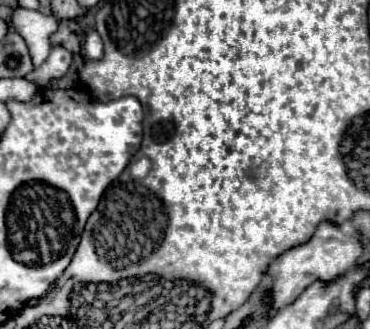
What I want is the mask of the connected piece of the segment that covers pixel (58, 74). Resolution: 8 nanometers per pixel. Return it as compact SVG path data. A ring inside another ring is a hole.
M52 47L46 63L42 63L36 71L32 71L32 79L40 87L44 87L52 79L62 79L68 73L70 65L72 65L72 53L66 51L64 47Z

